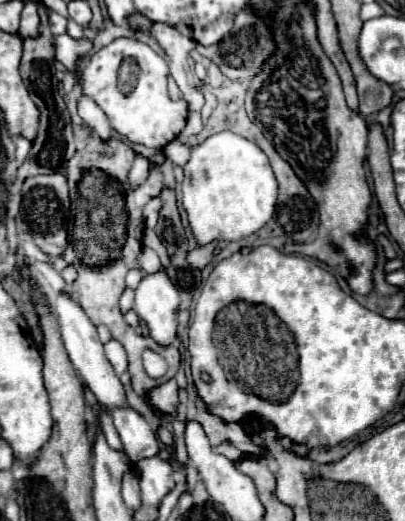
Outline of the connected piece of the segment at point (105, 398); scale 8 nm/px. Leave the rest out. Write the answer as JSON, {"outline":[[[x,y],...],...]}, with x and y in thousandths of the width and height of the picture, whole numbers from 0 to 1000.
{"outline":[[[143,564],[128,576],[128,595],[143,607],[143,622],[148,622],[148,641],[163,664],[163,676],[173,683],[173,695],[188,706],[188,718],[198,722],[202,737],[232,752],[232,760],[242,764],[242,772],[262,783],[262,787],[281,787],[281,783],[306,783],[311,779],[311,752],[306,741],[296,733],[296,726],[286,722],[277,699],[267,695],[262,679],[257,679],[257,664],[242,653],[242,637],[237,626],[222,618],[222,610],[202,599],[202,591],[163,564]]]}

